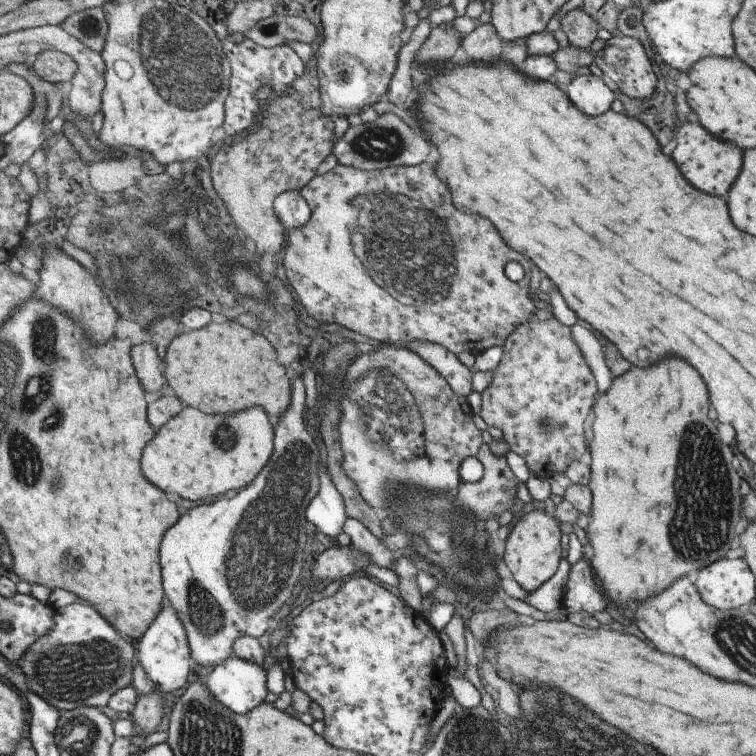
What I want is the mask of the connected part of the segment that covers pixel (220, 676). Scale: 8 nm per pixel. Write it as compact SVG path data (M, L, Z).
M234 655L212 671L206 678L206 684L218 702L222 702L226 708L244 716L266 702L266 698L270 694L268 676L269 671L264 666L260 666L258 662L244 660L244 658Z

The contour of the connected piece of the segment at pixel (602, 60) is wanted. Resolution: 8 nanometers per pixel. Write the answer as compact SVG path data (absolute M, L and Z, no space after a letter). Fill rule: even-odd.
M625 35L613 36L606 41L604 49L594 55L593 61L604 73L605 79L630 100L646 99L654 94L658 77L652 69L651 55L636 38Z

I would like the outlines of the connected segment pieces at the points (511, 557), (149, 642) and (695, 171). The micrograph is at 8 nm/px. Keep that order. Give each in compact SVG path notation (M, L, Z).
M544 510L526 514L515 526L507 540L505 562L526 591L537 592L556 576L564 559L562 538L564 538L562 521L558 517L550 516Z
M166 602L160 618L151 627L151 631L137 643L137 647L137 662L157 688L164 690L166 694L180 695L182 689L190 685L191 674L194 673L190 638L184 620L178 616L178 610L172 604Z
M699 123L683 124L676 130L676 152L672 152L672 158L676 160L678 168L682 166L684 178L698 190L712 194L712 196L724 196L730 186L734 184L736 176L742 170L743 151L736 148L734 143L713 136Z

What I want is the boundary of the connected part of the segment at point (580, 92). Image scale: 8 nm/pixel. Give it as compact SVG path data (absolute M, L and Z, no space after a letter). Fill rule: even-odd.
M592 74L575 76L568 84L566 94L570 100L576 100L576 104L580 104L580 108L584 108L584 112L590 116L604 114L614 102L612 90L602 82L602 78Z

